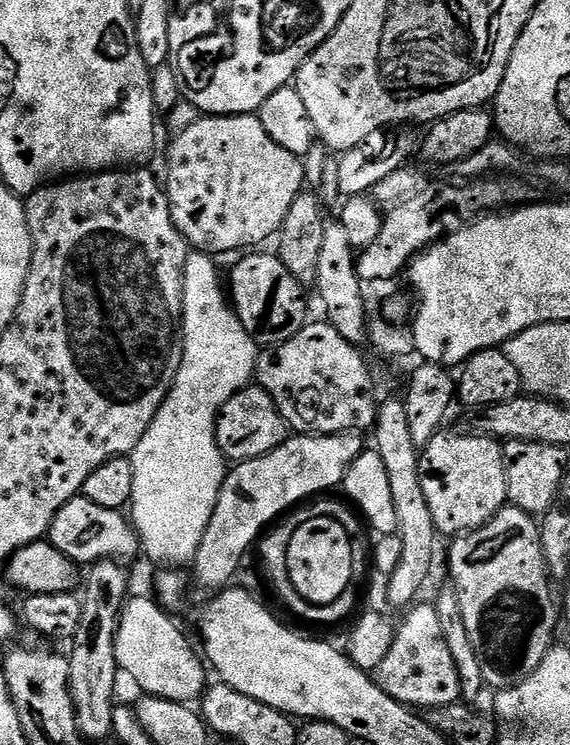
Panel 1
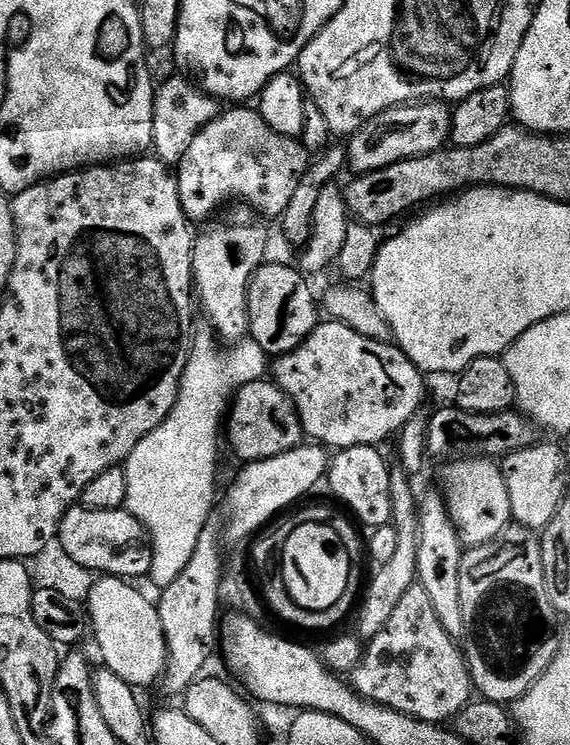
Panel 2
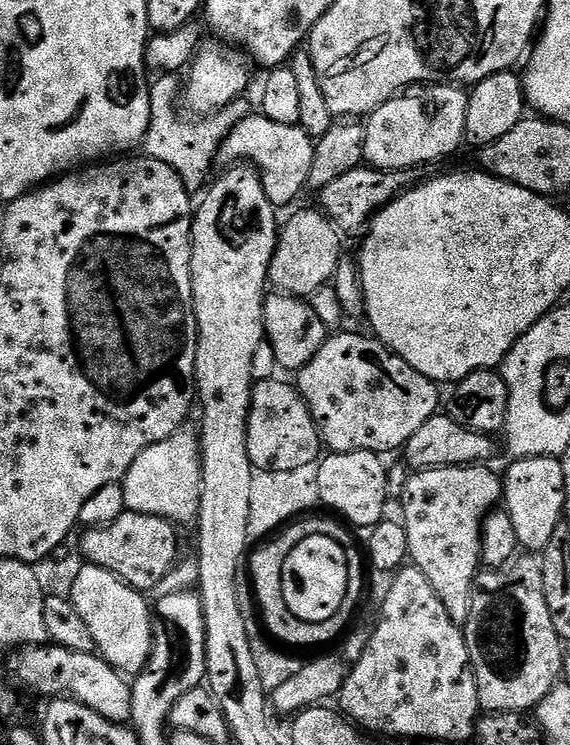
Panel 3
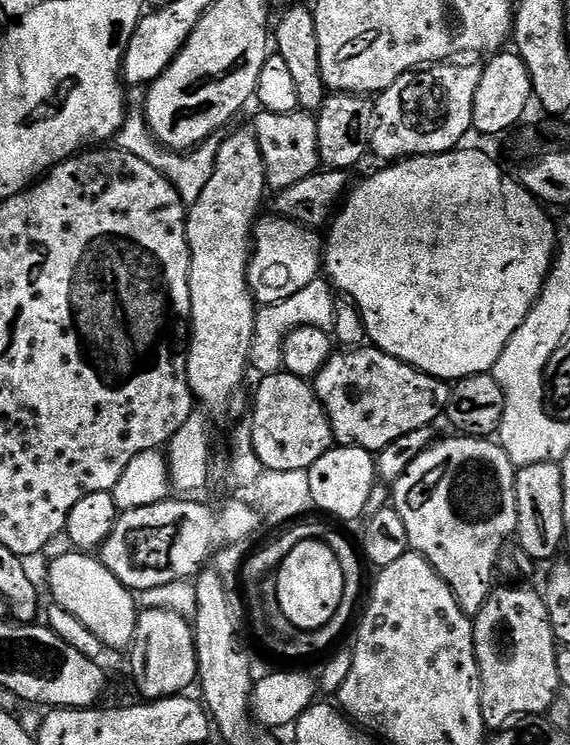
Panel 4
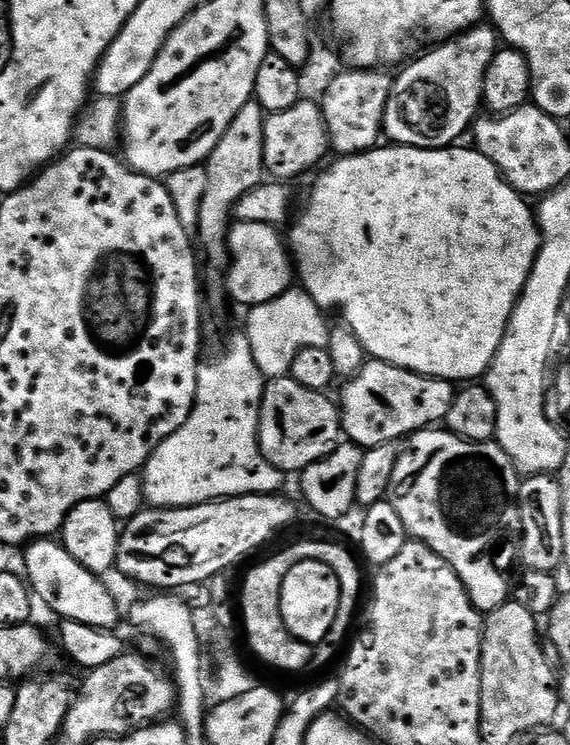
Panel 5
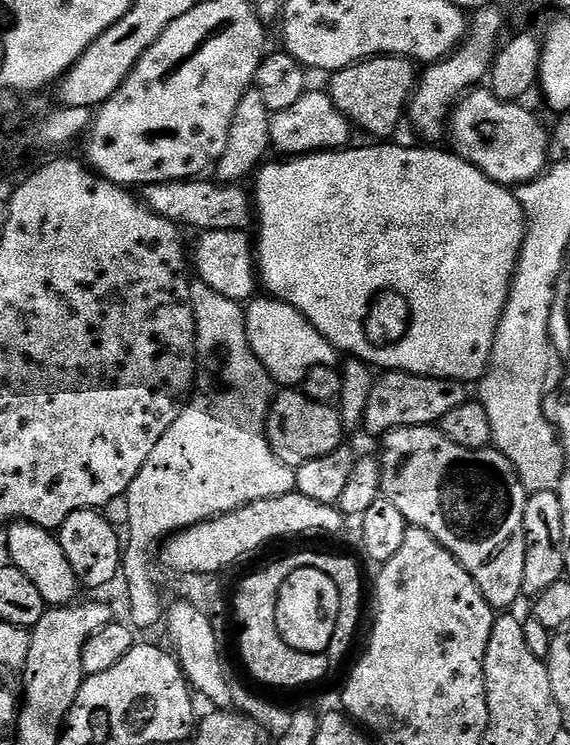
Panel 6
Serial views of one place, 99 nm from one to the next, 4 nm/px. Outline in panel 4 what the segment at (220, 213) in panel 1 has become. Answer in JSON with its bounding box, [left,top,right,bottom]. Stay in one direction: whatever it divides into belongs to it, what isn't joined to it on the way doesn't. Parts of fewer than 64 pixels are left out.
[254,110,321,190]

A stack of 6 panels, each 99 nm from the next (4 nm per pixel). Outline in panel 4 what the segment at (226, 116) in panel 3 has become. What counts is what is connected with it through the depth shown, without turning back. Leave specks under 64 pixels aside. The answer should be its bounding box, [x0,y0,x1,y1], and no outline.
[114,107,225,206]

